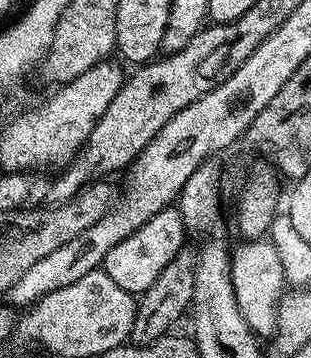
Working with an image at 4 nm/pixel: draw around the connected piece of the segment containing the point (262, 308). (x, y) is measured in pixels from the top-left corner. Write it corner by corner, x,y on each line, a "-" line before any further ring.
265,238
242,241
239,244
239,247
233,248
230,256
230,276
236,293
236,301
240,305
240,313
244,313
244,321
248,321
248,325
255,335
273,336
274,332
278,330
278,312
282,305
283,294
288,287
286,284
288,272
286,266
282,264
282,254
279,253
273,242
267,241

